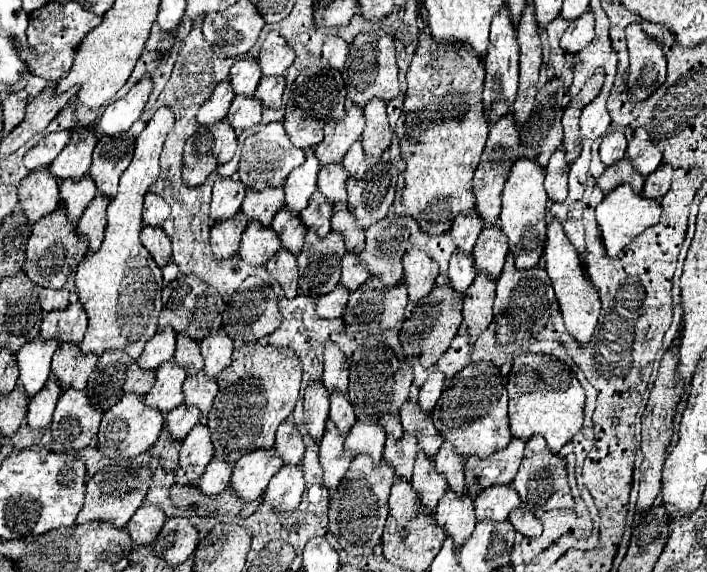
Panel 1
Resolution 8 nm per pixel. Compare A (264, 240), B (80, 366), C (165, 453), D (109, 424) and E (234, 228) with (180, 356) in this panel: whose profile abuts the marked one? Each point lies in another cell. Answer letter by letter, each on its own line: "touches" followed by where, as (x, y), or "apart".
A: apart
B: apart
C: apart
D: apart
E: apart

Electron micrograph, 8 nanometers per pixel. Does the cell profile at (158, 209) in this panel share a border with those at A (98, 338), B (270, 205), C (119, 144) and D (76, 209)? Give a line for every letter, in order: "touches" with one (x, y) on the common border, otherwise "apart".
A: touches (142, 208)
B: apart
C: apart
D: apart

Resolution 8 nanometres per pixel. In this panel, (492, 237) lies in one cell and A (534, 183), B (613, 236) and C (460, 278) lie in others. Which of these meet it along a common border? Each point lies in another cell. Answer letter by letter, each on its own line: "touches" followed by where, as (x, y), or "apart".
A: touches (504, 236)
B: apart
C: touches (473, 262)

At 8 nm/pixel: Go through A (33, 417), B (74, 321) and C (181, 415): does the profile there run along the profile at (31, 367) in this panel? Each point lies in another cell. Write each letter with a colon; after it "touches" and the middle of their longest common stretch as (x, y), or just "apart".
A: touches (41, 388)
B: touches (49, 339)
C: apart

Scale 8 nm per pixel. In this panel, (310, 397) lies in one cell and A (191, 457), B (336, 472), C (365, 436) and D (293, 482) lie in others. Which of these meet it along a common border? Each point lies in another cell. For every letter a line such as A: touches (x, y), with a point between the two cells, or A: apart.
A: apart
B: touches (324, 429)
C: apart
D: apart

